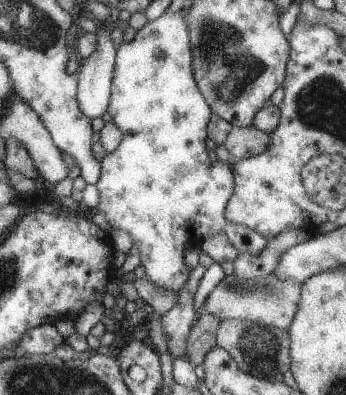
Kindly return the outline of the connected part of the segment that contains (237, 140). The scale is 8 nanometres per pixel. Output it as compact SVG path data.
M233 127L223 144L233 161L252 158L268 151L270 134L252 127Z

